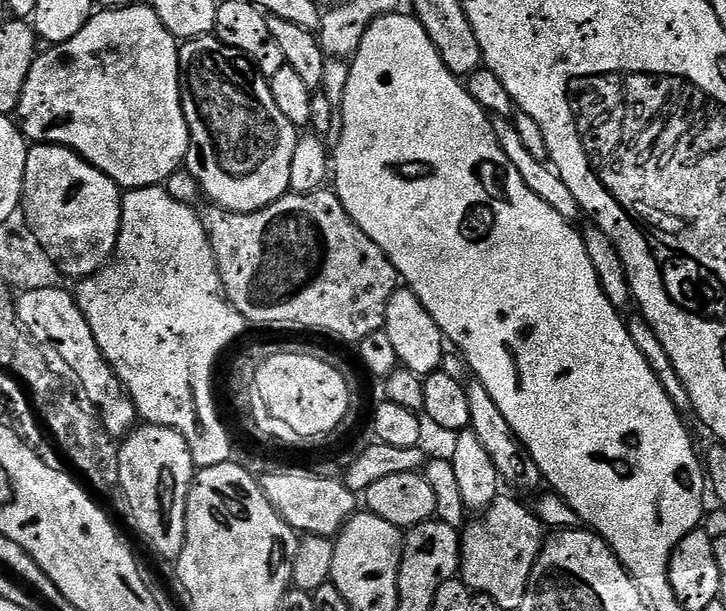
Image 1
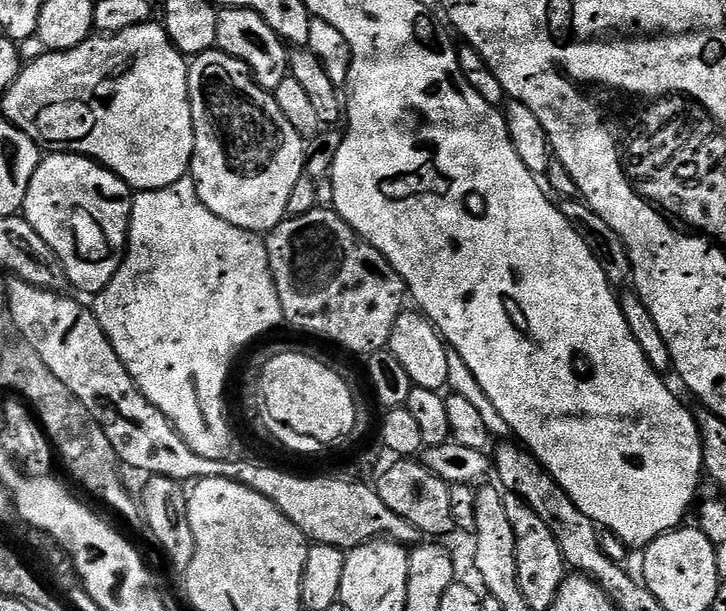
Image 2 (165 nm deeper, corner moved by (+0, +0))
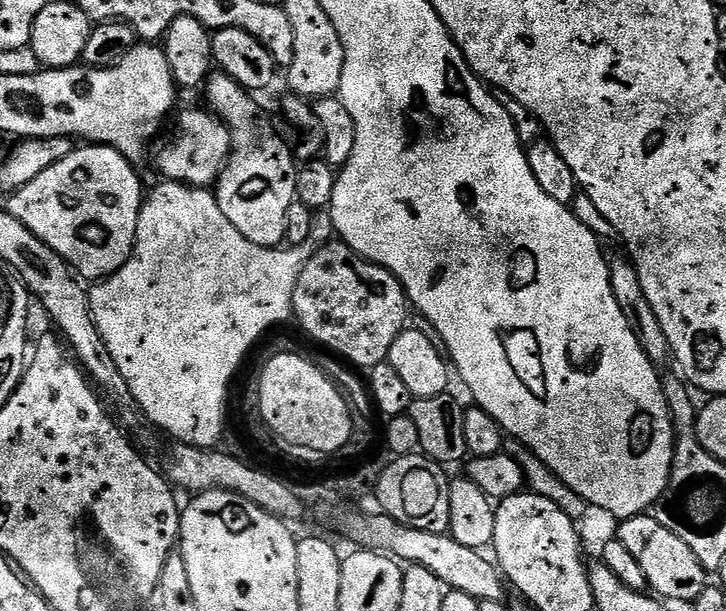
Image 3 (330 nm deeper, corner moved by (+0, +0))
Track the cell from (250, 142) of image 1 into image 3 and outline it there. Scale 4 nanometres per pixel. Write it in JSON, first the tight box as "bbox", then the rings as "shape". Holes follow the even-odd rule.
{"bbox":[207,74,298,248],"shape":[[[223,74],[209,75],[207,88],[211,111],[227,124],[232,138],[228,163],[214,185],[218,206],[222,206],[222,214],[226,214],[250,242],[267,248],[281,247],[288,235],[290,206],[297,200],[298,164],[293,149],[290,144],[288,148],[287,142],[274,129],[268,128],[256,105],[257,97],[234,78]]]}

